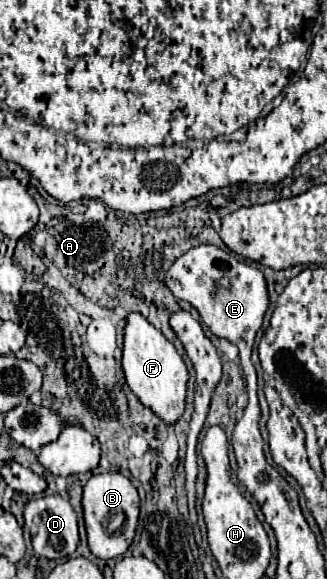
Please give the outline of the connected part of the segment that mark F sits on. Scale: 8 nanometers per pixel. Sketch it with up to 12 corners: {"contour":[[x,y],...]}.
{"contour":[[140,313],[126,317],[132,393],[166,423],[184,413],[188,369]]}

